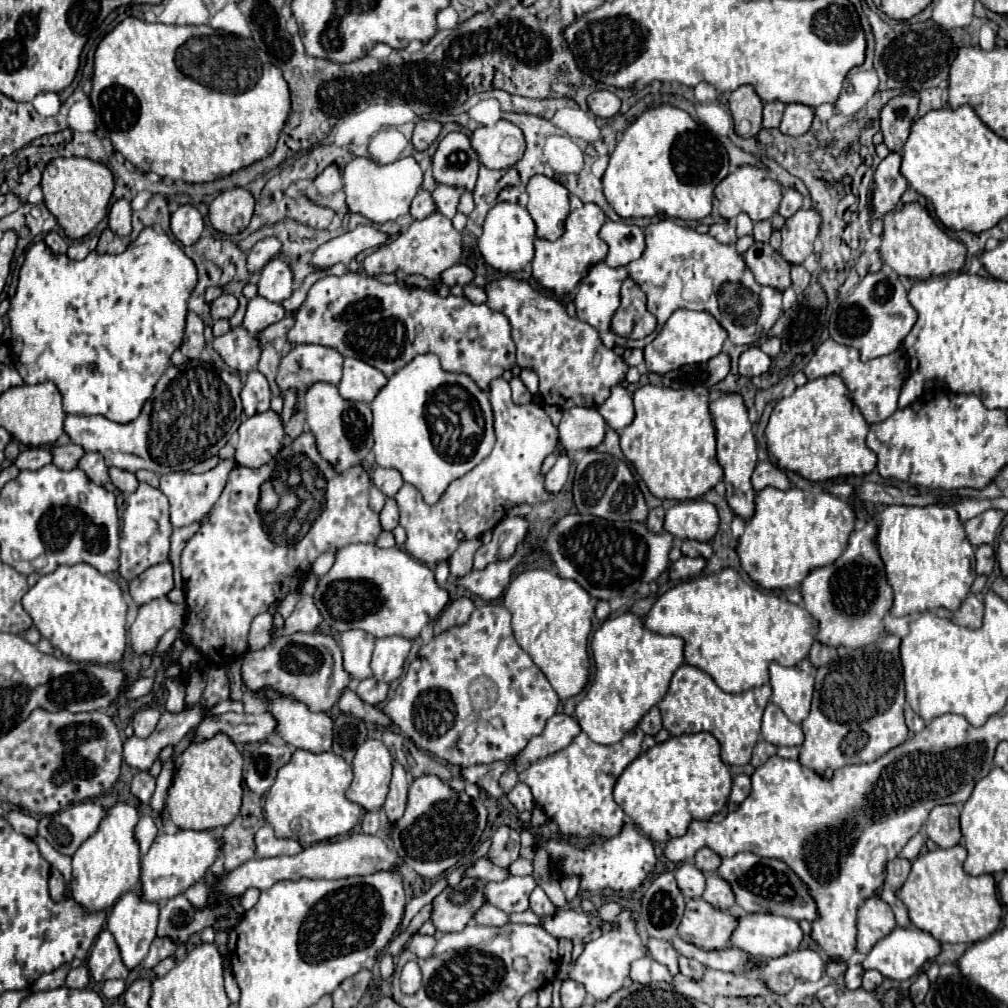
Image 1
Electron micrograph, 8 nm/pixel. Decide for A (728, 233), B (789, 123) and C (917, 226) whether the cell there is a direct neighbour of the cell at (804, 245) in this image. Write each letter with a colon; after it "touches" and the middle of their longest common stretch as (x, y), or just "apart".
A: apart
B: apart
C: apart

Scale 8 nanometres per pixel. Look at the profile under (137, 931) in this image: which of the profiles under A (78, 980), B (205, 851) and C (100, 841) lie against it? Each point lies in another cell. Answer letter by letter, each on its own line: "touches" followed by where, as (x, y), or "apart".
A: apart
B: touches (144, 899)
C: touches (120, 897)

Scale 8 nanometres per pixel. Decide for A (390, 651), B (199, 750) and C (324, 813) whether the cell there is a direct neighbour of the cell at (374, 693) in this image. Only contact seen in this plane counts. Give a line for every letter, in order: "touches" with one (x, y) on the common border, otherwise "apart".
A: touches (380, 680)
B: apart
C: apart

